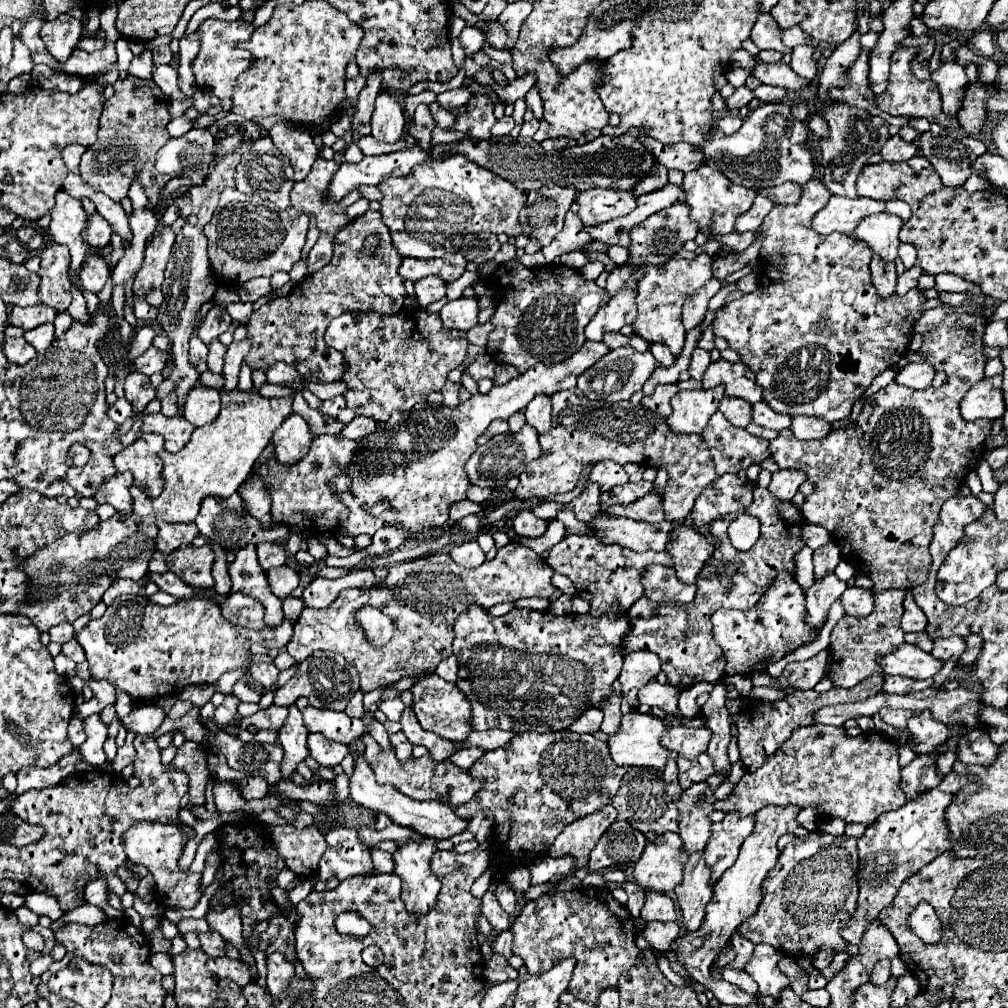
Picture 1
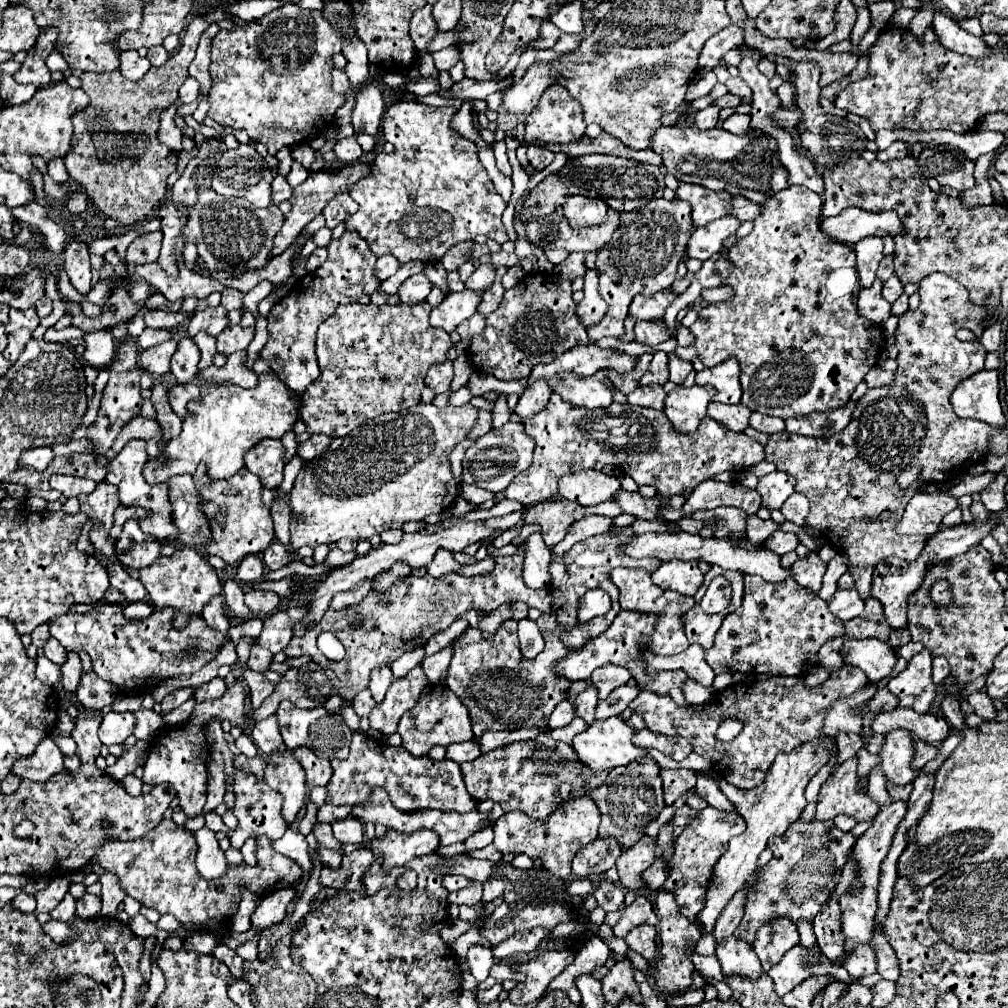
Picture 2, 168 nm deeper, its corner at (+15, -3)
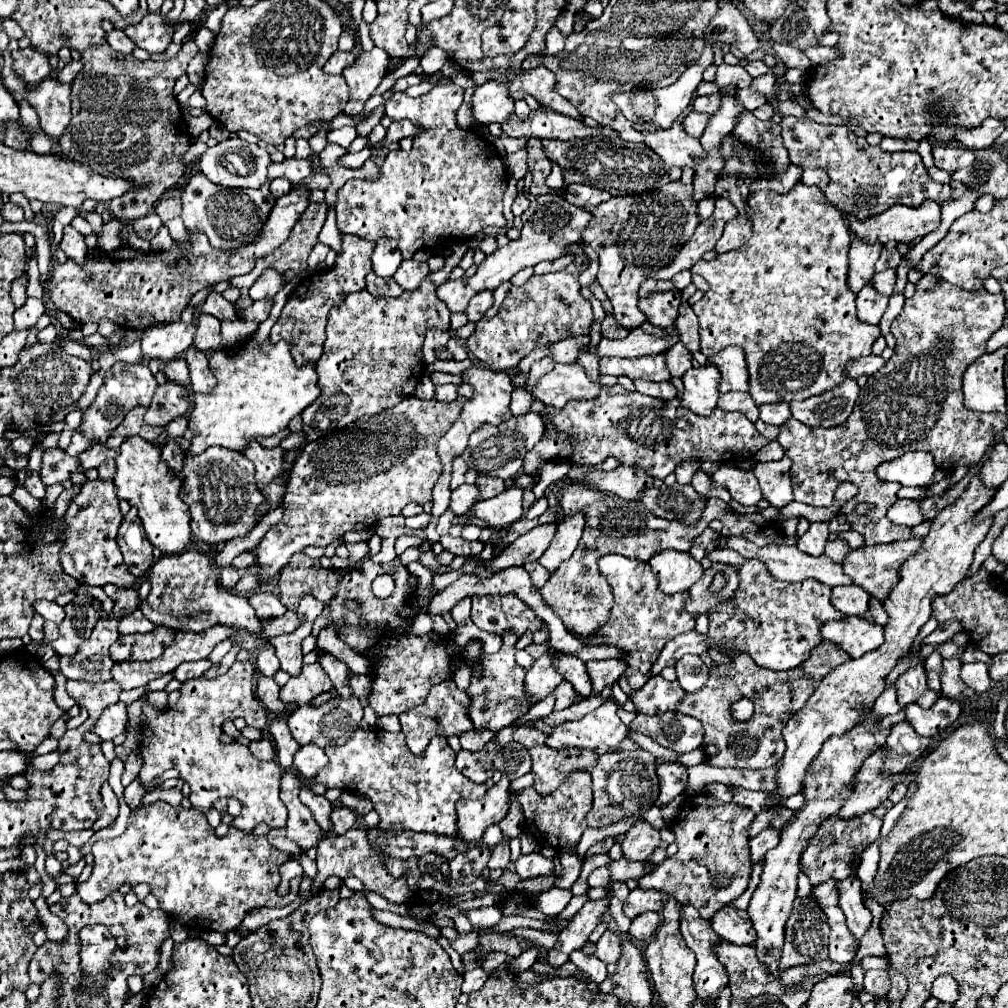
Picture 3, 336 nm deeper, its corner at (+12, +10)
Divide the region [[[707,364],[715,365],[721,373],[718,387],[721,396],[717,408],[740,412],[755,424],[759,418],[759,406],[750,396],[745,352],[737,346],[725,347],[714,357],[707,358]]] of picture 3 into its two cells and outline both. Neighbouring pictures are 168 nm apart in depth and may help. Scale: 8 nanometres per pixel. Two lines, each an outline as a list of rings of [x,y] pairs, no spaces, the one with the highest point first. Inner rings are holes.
[[[725,347],[714,357],[707,358],[707,364],[715,365],[721,373],[718,387],[720,394],[731,391],[750,391],[745,352],[740,347]]]
[[[731,391],[721,394],[718,398],[717,408],[726,412],[740,412],[754,424],[759,418],[759,406],[754,403],[750,392]]]

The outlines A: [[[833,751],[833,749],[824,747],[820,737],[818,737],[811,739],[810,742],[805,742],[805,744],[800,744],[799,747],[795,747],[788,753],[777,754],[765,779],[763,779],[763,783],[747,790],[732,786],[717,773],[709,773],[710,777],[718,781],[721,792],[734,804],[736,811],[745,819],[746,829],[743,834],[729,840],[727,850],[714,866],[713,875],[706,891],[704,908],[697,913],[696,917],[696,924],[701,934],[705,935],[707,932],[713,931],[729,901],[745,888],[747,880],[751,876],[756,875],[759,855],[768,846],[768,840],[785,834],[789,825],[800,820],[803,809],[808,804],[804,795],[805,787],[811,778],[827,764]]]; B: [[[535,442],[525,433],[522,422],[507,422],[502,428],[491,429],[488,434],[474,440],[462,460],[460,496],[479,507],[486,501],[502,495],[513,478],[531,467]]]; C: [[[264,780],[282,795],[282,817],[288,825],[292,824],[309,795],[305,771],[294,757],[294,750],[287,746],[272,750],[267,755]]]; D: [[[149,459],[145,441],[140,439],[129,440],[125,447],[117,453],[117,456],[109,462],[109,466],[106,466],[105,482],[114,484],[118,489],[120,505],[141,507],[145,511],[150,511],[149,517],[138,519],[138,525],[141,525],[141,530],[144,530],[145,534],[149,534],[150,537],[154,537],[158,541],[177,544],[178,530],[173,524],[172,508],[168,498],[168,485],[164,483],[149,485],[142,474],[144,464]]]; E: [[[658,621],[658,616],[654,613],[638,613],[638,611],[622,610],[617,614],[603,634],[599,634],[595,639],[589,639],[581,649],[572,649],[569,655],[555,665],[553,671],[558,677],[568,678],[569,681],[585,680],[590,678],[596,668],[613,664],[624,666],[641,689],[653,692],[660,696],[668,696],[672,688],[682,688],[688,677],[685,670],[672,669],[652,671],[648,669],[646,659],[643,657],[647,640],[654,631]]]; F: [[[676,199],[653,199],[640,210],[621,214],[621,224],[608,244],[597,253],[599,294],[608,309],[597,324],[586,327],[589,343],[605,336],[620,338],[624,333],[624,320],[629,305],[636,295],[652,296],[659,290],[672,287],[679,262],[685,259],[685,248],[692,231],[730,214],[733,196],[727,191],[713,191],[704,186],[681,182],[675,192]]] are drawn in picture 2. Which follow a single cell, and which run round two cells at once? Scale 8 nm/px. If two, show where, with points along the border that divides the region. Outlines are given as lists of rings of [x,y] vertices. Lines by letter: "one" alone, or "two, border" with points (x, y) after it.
A: one
B: two, border (461, 483), (474, 483), (498, 494)
C: one
D: one
E: one
F: two, border (676, 199), (684, 200), (690, 206), (691, 223), (695, 227)

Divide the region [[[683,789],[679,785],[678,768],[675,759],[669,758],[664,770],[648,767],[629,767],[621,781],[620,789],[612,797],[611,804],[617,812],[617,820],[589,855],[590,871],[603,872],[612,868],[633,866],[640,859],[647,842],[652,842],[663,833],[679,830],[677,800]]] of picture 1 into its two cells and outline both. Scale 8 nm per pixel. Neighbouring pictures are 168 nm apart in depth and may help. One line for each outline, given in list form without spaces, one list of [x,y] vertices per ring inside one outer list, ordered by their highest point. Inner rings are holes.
[[[669,758],[664,770],[629,767],[621,781],[620,789],[612,797],[611,804],[616,809],[617,820],[632,824],[632,827],[644,834],[647,842],[652,842],[663,833],[678,832],[677,800],[682,796],[682,792],[676,761]]]
[[[616,820],[590,852],[588,867],[591,872],[603,872],[633,866],[642,856],[646,844],[646,837],[641,831],[630,823]]]

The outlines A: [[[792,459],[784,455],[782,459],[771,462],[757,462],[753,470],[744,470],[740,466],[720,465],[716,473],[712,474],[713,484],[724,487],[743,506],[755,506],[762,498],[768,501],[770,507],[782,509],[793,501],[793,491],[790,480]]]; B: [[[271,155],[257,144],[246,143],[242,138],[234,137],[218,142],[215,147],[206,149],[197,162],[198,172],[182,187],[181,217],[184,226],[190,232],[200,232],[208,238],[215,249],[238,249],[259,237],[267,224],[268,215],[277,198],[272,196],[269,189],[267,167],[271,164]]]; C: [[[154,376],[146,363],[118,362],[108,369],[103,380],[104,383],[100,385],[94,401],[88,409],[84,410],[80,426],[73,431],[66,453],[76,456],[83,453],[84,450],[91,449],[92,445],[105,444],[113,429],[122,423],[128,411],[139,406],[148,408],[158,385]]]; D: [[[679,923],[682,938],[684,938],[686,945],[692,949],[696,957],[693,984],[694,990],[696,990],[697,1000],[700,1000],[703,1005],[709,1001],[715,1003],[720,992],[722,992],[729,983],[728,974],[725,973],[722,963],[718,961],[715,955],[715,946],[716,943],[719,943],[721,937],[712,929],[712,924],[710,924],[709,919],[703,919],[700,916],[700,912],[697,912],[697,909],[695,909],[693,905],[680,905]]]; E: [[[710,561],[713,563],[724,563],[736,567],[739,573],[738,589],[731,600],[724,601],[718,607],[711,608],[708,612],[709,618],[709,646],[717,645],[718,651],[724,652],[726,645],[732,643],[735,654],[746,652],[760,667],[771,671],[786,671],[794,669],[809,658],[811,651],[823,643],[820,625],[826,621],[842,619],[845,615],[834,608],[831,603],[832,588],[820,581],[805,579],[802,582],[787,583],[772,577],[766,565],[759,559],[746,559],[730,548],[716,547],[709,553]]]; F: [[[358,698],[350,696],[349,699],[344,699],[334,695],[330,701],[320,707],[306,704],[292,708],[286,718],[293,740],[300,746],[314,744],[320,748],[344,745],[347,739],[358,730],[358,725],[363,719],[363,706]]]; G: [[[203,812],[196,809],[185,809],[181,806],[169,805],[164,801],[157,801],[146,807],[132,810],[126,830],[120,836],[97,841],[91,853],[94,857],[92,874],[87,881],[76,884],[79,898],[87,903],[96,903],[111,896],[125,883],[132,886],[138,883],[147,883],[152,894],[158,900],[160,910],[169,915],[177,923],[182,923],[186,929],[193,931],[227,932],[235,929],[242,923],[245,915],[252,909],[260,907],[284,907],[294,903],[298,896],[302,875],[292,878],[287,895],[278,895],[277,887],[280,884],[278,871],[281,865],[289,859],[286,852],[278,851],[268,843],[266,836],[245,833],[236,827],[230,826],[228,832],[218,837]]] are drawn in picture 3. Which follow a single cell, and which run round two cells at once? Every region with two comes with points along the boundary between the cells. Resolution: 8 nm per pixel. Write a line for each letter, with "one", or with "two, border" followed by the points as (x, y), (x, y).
A: two, border (753, 470), (753, 475), (757, 480), (763, 497)
B: two, border (198, 171), (209, 180), (228, 188), (259, 187), (267, 183)
C: one
D: one
E: one
F: one
G: one

